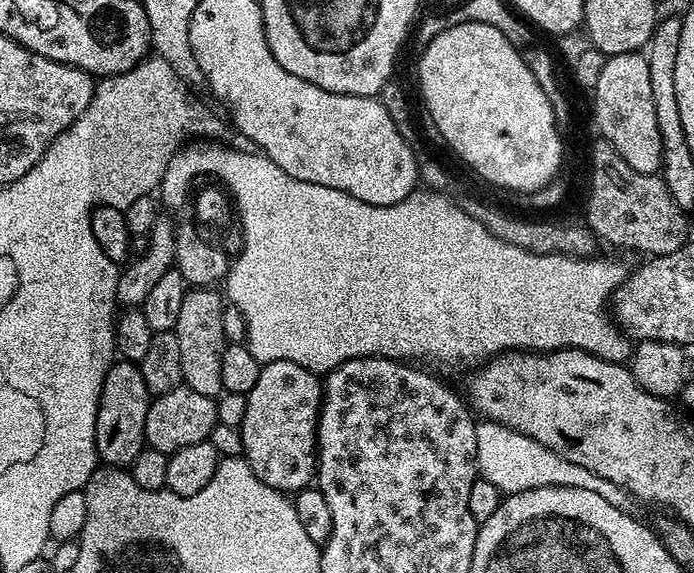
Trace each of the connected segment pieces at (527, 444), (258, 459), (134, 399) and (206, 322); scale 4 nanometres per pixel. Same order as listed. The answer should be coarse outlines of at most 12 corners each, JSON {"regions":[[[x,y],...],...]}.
{"regions":[[[493,420],[476,424],[476,466],[501,494],[594,490],[633,511],[614,482]],[[298,362],[263,365],[243,459],[274,490],[316,475],[324,389]],[[113,362],[96,454],[124,470],[146,446],[150,393],[139,363]],[[185,291],[175,326],[183,387],[216,398],[223,295]]]}

